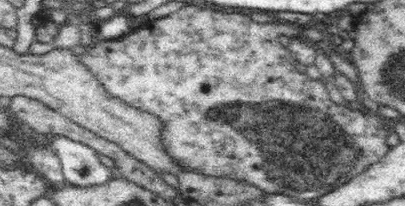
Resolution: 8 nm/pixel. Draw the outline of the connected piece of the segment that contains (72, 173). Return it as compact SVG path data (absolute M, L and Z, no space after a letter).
M63 135L41 138L44 144L52 146L62 162L62 173L67 185L100 185L114 179L115 170L106 168L99 161L99 153L91 147L66 139Z

